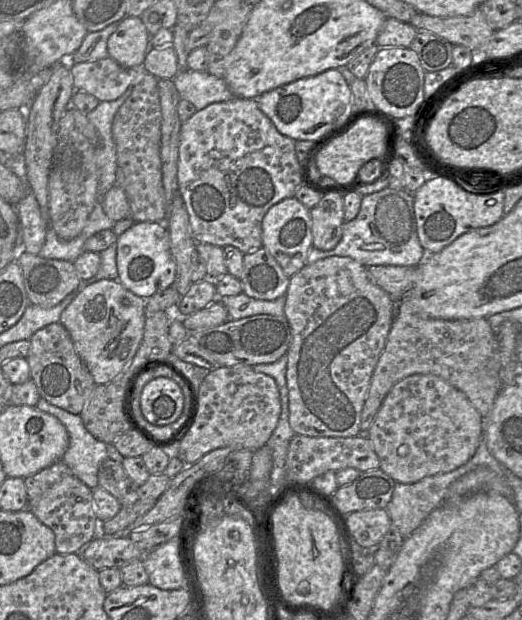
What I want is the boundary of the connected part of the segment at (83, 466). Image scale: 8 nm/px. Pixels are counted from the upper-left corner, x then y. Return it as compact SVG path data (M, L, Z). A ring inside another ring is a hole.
M41 398L36 407L56 417L66 428L69 446L62 461L90 489L99 486L98 468L108 458L107 444L96 439L84 426L80 414L72 414Z

